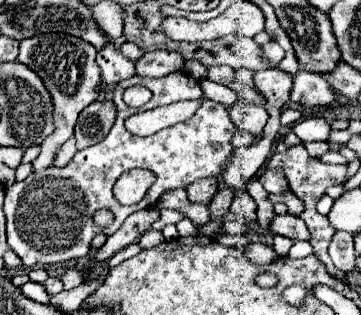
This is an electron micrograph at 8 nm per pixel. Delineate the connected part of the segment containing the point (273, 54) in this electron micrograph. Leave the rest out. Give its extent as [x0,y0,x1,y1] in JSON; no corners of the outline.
[263,40,285,64]

